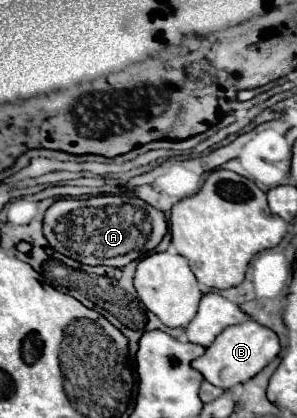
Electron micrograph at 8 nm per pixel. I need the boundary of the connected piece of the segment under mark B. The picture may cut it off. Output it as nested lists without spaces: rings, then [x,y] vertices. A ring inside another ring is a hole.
[[[249,319],[239,325],[231,325],[219,333],[219,337],[207,347],[205,355],[195,359],[191,365],[197,369],[209,383],[221,387],[221,389],[231,389],[239,383],[249,381],[255,377],[269,361],[273,361],[281,351],[279,337],[273,329]]]

